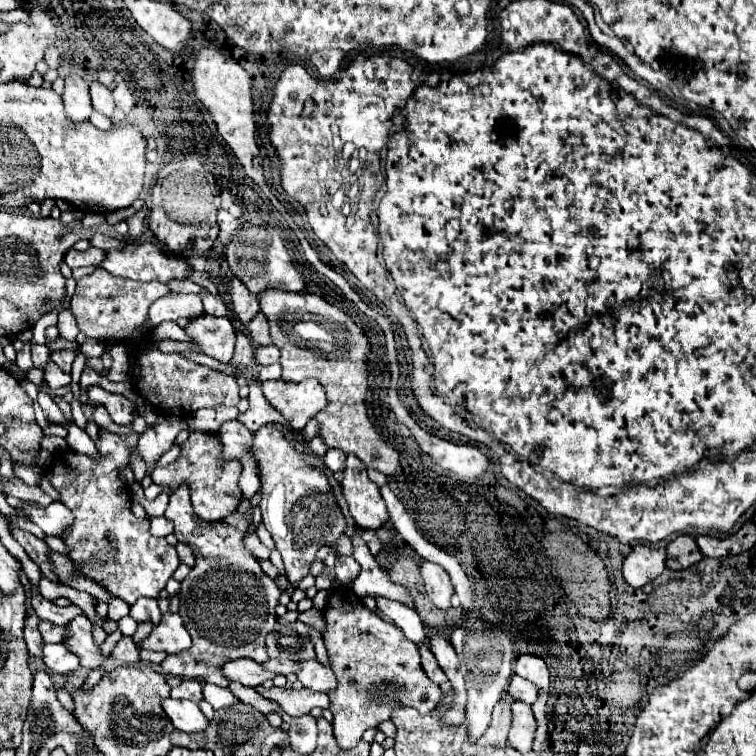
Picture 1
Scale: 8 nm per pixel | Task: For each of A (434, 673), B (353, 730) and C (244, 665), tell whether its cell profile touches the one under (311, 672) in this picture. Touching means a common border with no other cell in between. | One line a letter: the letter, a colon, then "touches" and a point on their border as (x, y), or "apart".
A: apart
B: touches (335, 678)
C: apart

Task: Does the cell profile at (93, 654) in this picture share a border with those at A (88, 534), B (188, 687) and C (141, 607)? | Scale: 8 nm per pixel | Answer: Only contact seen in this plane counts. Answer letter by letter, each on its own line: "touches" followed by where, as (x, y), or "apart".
A: apart
B: apart
C: apart

